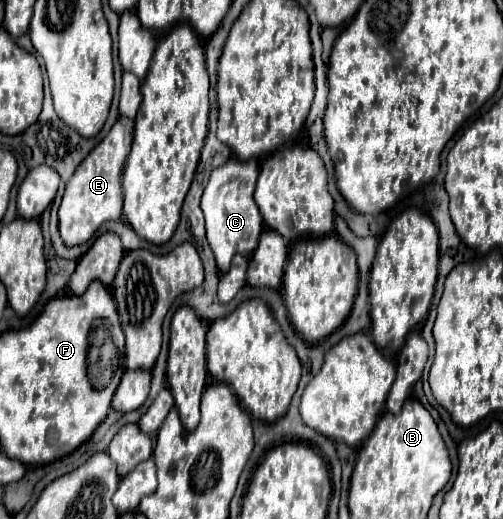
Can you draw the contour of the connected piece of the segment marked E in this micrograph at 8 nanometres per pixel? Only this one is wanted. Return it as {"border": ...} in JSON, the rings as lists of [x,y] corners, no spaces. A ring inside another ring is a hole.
{"border":[[[118,117],[108,135],[84,157],[82,167],[74,173],[74,179],[66,185],[58,219],[60,235],[68,247],[86,243],[104,221],[116,221],[122,215],[122,167],[134,139],[134,121]]]}

